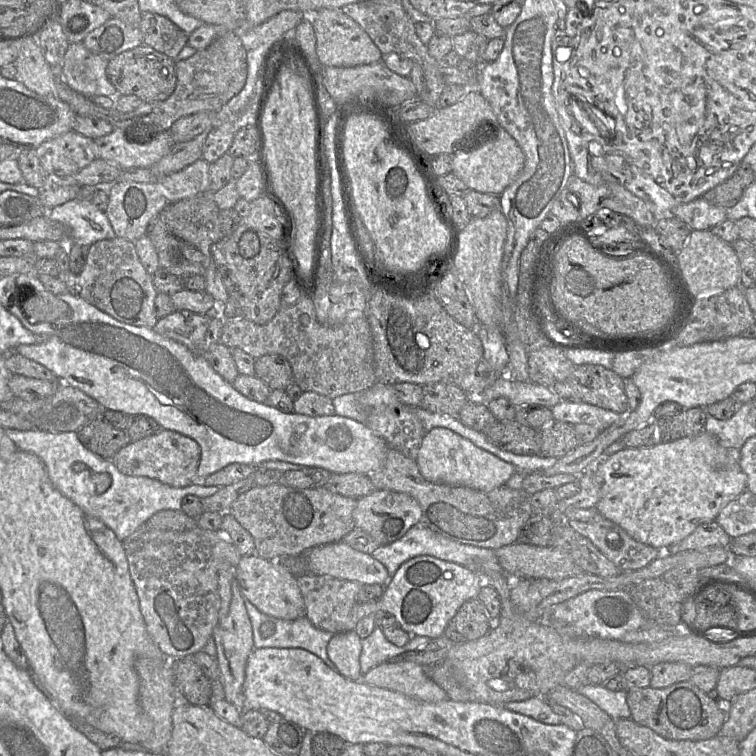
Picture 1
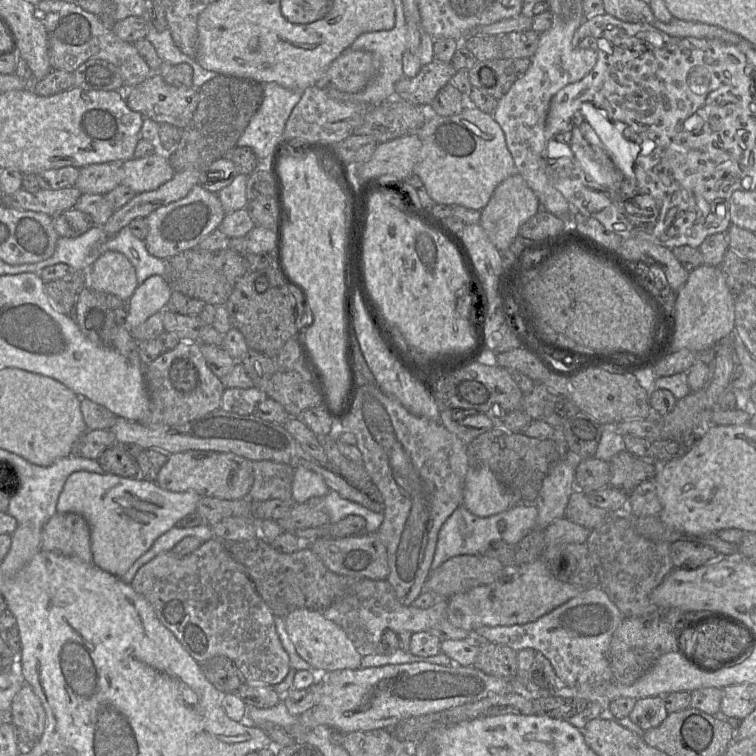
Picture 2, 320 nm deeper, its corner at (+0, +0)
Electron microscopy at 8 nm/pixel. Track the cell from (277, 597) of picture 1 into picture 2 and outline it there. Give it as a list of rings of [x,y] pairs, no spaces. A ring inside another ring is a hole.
[[[299,608],[285,618],[285,626],[290,640],[302,659],[310,664],[317,673],[337,670],[358,669],[361,667],[362,655],[343,629],[331,620],[326,619],[321,611]]]

